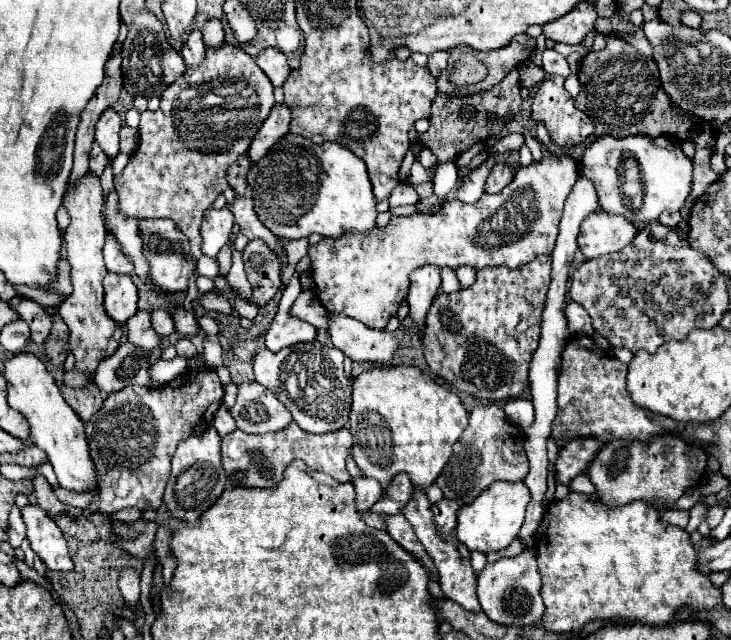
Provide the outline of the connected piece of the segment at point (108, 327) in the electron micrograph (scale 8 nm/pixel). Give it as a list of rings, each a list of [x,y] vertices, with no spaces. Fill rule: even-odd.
[[[88,171],[84,177],[80,177],[74,183],[68,183],[68,191],[64,195],[64,207],[70,215],[70,225],[66,229],[64,237],[64,257],[68,259],[72,271],[72,293],[70,297],[60,305],[60,317],[70,327],[70,351],[76,357],[76,367],[82,371],[96,371],[98,363],[106,357],[110,357],[124,335],[122,327],[118,323],[112,323],[104,311],[104,289],[102,279],[106,275],[102,247],[106,241],[106,227],[102,219],[102,187],[100,179]]]

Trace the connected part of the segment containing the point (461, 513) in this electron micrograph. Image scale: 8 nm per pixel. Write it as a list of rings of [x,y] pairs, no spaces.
[[[492,483],[486,491],[480,493],[472,503],[462,505],[458,509],[458,523],[456,523],[456,539],[468,547],[468,551],[480,551],[480,553],[490,553],[490,551],[502,551],[506,549],[518,535],[520,525],[524,523],[524,513],[526,505],[530,501],[530,491],[520,483]]]

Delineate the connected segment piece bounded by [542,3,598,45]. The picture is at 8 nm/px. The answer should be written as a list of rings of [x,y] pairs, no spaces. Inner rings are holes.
[[[580,3],[580,7],[576,7],[576,11],[570,11],[568,15],[544,25],[542,33],[546,39],[552,39],[556,43],[576,45],[586,37],[588,31],[594,29],[596,17],[598,17],[598,13],[590,3]]]

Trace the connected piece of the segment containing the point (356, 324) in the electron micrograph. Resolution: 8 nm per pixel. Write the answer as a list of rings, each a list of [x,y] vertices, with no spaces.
[[[326,313],[326,317],[330,341],[346,357],[352,361],[392,361],[392,355],[400,345],[398,333],[364,327],[360,321],[350,319],[342,313]]]

